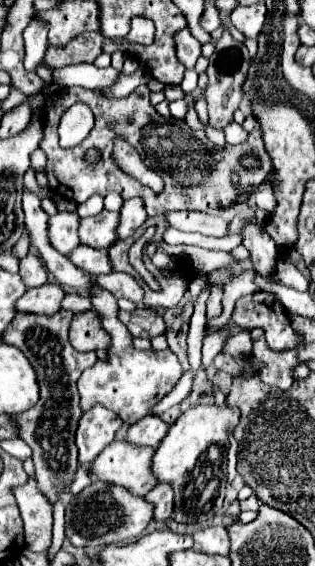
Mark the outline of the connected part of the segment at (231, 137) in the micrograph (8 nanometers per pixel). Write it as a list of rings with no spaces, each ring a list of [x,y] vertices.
[[[231,122],[231,126],[225,126],[225,138],[229,144],[239,144],[247,138],[247,132],[237,122]]]

